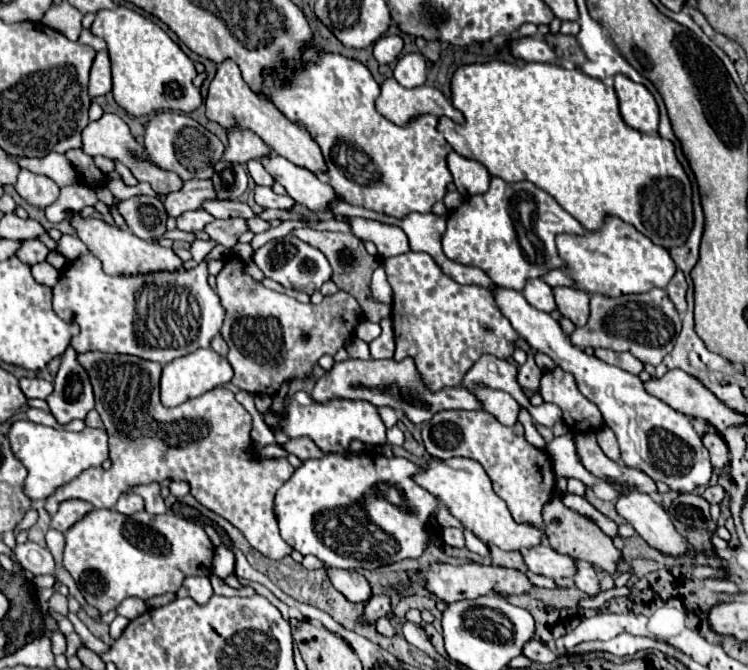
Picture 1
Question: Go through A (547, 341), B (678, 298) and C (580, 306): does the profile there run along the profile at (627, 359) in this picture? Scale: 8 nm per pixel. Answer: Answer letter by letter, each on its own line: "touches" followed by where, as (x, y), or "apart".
A: touches (615, 365)
B: apart
C: apart

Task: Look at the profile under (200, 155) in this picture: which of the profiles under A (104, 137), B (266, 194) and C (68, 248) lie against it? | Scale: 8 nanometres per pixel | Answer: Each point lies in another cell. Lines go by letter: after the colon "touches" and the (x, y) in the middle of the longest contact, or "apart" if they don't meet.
A: touches (158, 166)
B: apart
C: apart

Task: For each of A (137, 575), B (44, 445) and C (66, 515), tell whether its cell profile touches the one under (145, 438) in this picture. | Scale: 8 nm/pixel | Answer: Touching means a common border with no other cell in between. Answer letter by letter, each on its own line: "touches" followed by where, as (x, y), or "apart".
A: touches (103, 508)
B: touches (69, 481)
C: touches (71, 499)

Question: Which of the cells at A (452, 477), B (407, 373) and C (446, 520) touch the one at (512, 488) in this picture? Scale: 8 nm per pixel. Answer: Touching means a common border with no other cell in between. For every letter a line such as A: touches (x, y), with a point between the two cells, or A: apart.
A: touches (492, 488)
B: touches (449, 409)
C: apart

